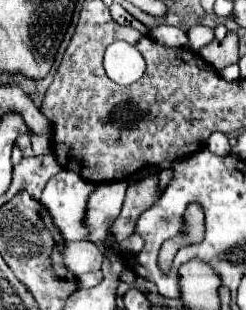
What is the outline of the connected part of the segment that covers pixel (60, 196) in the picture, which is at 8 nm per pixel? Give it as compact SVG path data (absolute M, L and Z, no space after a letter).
M60 170L48 180L40 202L50 212L64 240L86 240L82 220L90 190L94 190L94 184L72 170Z

